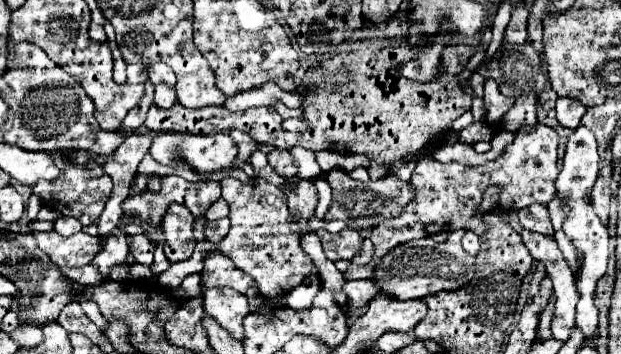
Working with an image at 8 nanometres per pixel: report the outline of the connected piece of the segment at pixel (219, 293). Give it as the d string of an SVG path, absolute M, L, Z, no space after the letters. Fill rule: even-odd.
M207 288L203 292L203 306L233 338L243 338L243 318L249 314L245 294L231 288Z

